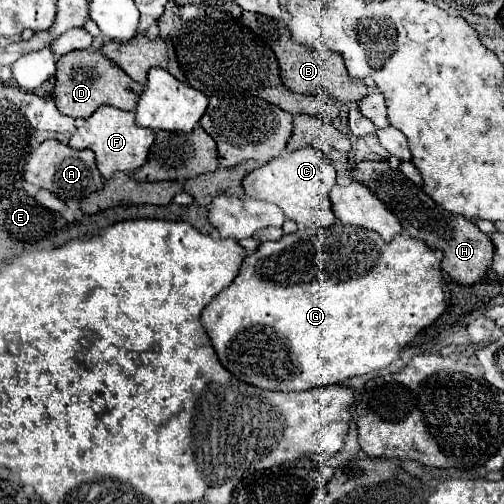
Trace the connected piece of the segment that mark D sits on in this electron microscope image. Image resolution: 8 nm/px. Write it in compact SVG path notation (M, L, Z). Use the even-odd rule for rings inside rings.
M94 49L70 51L56 61L56 85L52 91L52 99L56 107L68 117L86 119L102 105L134 111L140 93L142 93L142 85L130 79L122 69L116 67L116 63L112 63L100 51Z

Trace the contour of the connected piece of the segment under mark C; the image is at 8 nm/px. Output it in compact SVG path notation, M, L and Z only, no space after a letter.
M304 147L294 153L284 153L282 157L254 169L244 177L242 187L248 197L278 205L284 213L284 222L290 219L304 227L330 227L336 221L330 207L330 189L334 183L336 169L328 155L316 147Z

